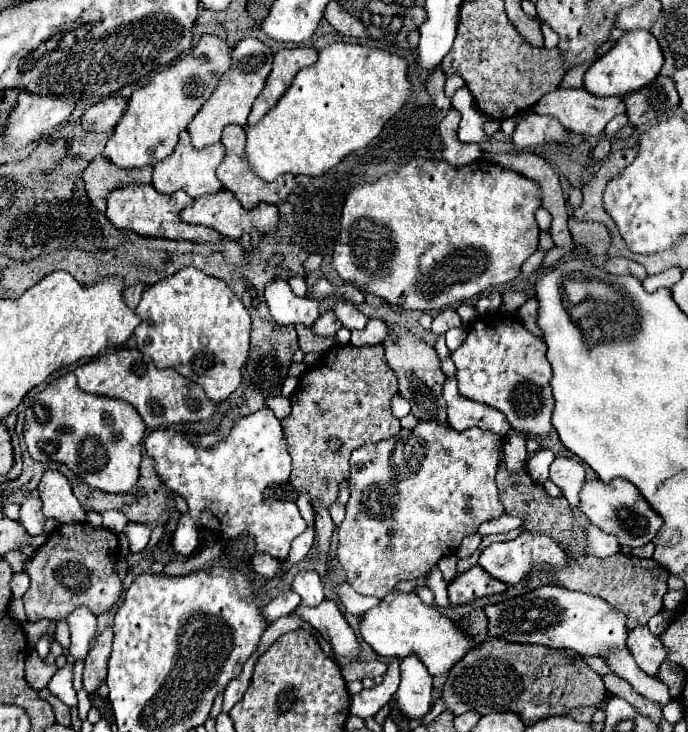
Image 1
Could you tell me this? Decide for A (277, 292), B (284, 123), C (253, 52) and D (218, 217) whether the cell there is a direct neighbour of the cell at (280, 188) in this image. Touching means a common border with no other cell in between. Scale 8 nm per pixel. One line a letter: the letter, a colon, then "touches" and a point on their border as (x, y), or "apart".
A: apart
B: touches (252, 170)
C: touches (225, 126)
D: touches (241, 203)

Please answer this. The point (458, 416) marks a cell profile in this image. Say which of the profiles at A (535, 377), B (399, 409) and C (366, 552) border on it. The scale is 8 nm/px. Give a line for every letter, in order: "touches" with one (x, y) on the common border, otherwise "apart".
A: touches (482, 402)
B: apart
C: touches (476, 427)

